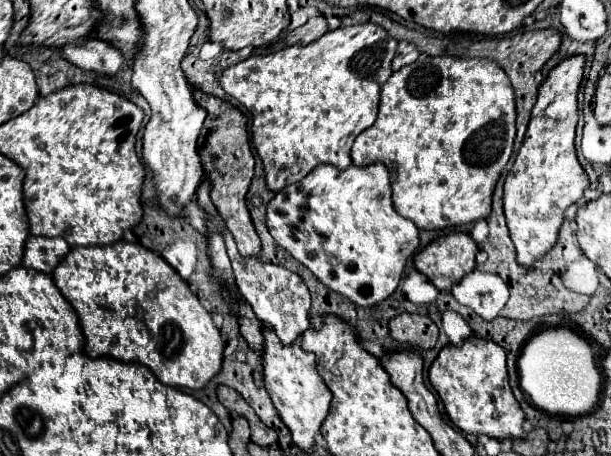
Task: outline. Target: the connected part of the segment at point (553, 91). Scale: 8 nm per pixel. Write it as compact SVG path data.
M583 54L565 58L539 86L525 140L503 184L503 208L507 226L517 248L517 262L525 268L531 268L533 262L555 244L559 226L565 218L565 210L571 204L579 202L583 190L589 188L589 178L575 156L577 92L583 78L583 64Z

